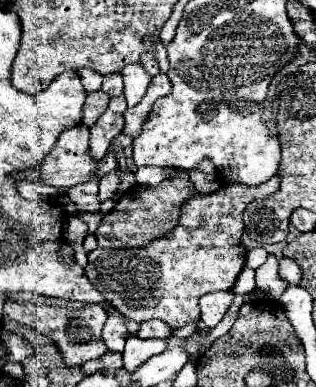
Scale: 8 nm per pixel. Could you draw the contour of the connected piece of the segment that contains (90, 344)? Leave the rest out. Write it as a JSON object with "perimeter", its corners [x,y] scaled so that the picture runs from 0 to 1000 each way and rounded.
{"perimeter":[[[291,786],[291,791],[266,791],[266,796],[228,796],[222,801],[222,837],[203,842],[196,853],[165,853],[152,868],[177,884],[177,894],[190,899],[203,935],[215,946],[241,946],[241,941],[266,941],[278,930],[316,925],[342,899],[329,889],[329,879],[316,879],[310,868],[323,868],[323,848],[335,832],[342,811],[329,806],[329,796]]]}

